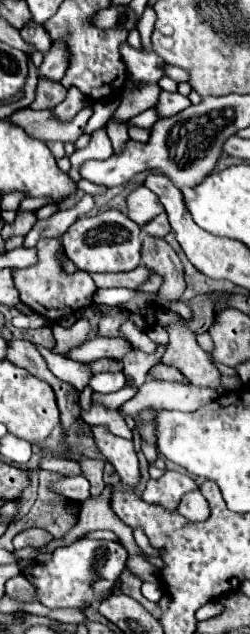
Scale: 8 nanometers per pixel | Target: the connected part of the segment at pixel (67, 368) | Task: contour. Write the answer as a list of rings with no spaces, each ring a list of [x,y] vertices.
[[[38,346],[38,350],[43,354],[43,358],[47,358],[47,364],[49,364],[49,370],[59,376],[63,382],[69,382],[73,384],[77,390],[83,390],[83,386],[87,386],[89,378],[91,378],[91,372],[85,364],[81,362],[75,362],[67,356],[61,356],[61,354],[53,354],[51,350],[43,346]]]

